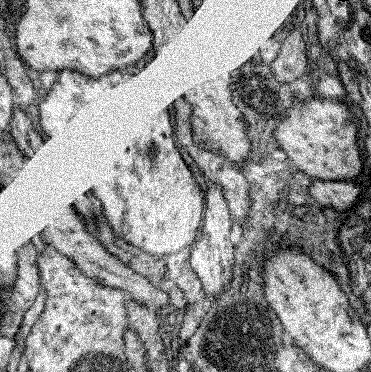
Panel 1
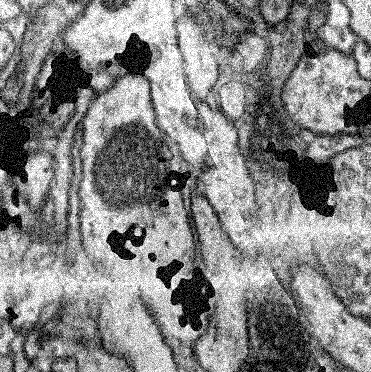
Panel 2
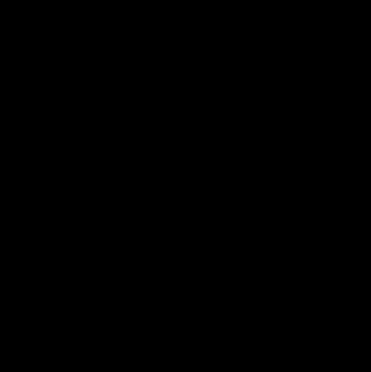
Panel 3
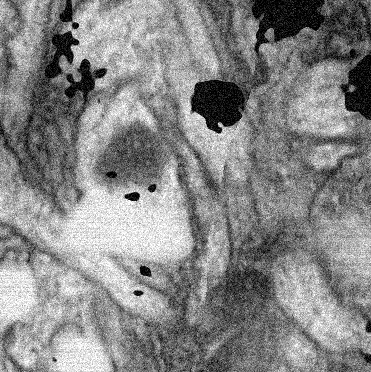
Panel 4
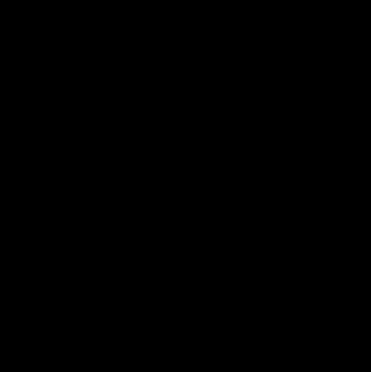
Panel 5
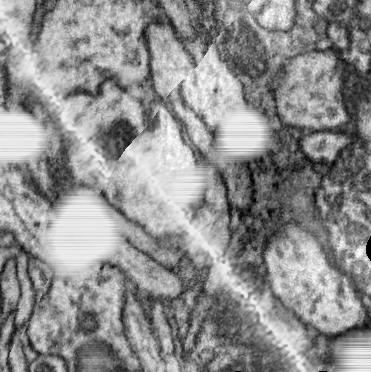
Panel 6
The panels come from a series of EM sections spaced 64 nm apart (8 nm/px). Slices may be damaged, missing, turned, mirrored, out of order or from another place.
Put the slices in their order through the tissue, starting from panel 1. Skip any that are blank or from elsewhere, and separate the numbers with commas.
1, 6, 4, 2

